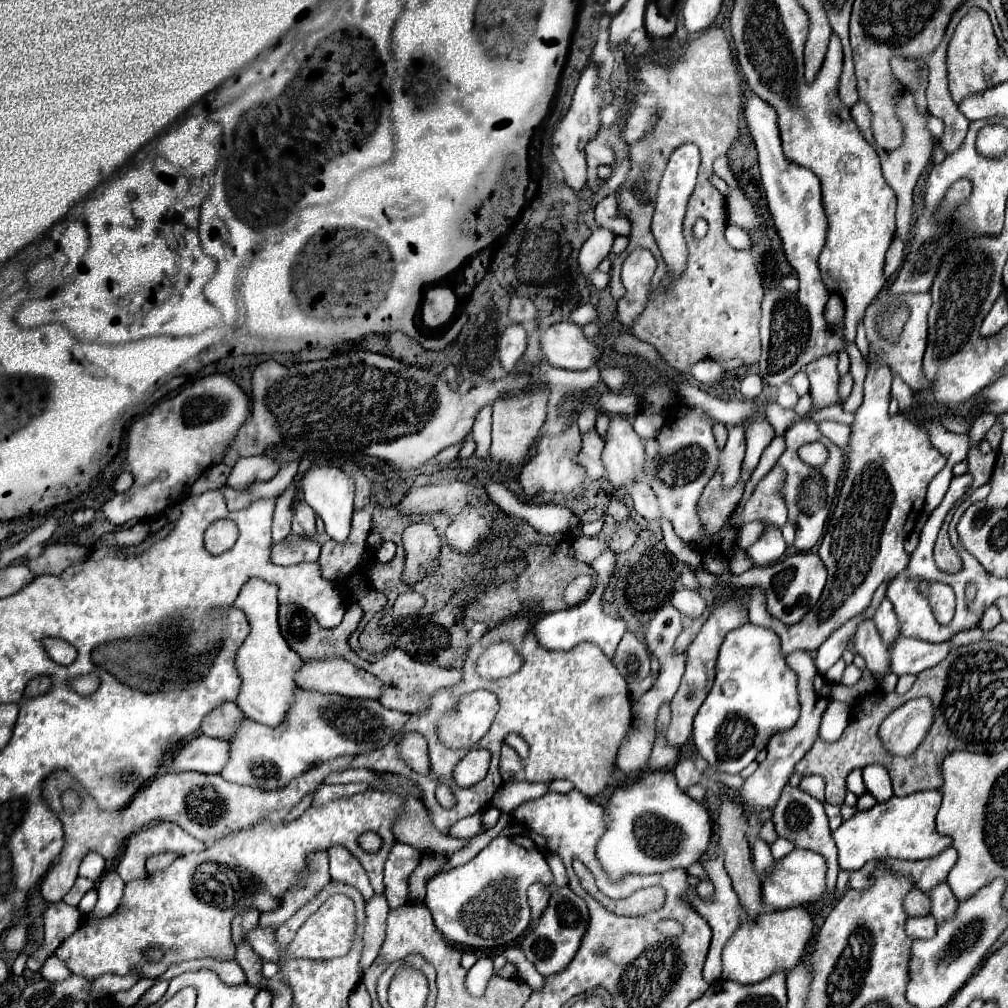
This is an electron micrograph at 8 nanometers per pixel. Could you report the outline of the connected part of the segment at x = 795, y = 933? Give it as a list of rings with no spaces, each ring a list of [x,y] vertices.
[[[790,907],[784,911],[762,913],[758,921],[742,921],[740,929],[730,937],[722,953],[724,971],[722,977],[730,981],[738,981],[742,985],[760,983],[768,979],[776,971],[792,971],[802,957],[806,955],[806,947],[810,945],[814,935],[814,921],[804,907]]]

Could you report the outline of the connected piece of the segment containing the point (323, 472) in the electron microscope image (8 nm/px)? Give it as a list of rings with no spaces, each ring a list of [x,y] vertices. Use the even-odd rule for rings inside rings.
[[[324,465],[324,467],[312,467],[300,481],[300,489],[304,493],[304,501],[314,509],[316,515],[322,517],[326,535],[334,541],[342,543],[350,535],[350,523],[352,523],[352,499],[354,499],[354,481],[338,467]]]

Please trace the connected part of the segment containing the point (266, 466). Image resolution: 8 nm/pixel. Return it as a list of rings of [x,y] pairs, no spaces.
[[[270,455],[258,457],[242,457],[236,461],[226,487],[232,489],[248,489],[256,481],[270,481],[278,473],[278,465]]]

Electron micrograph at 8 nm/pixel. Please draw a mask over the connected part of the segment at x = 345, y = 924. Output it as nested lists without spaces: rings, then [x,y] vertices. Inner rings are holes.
[[[332,895],[326,900],[306,921],[306,925],[294,937],[292,945],[284,955],[298,957],[298,959],[330,959],[330,931],[332,931],[332,959],[346,955],[352,949],[354,937],[356,937],[356,909],[346,895]]]

